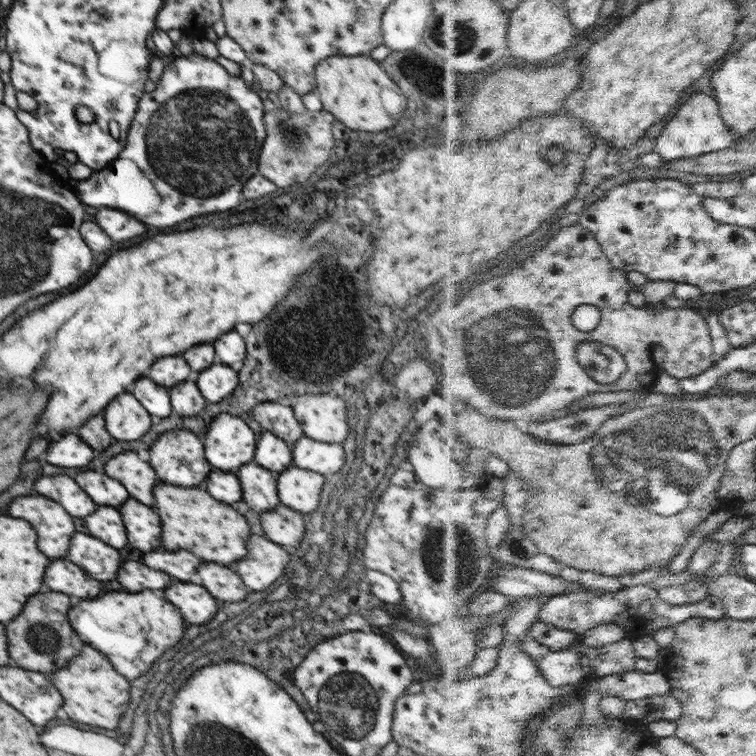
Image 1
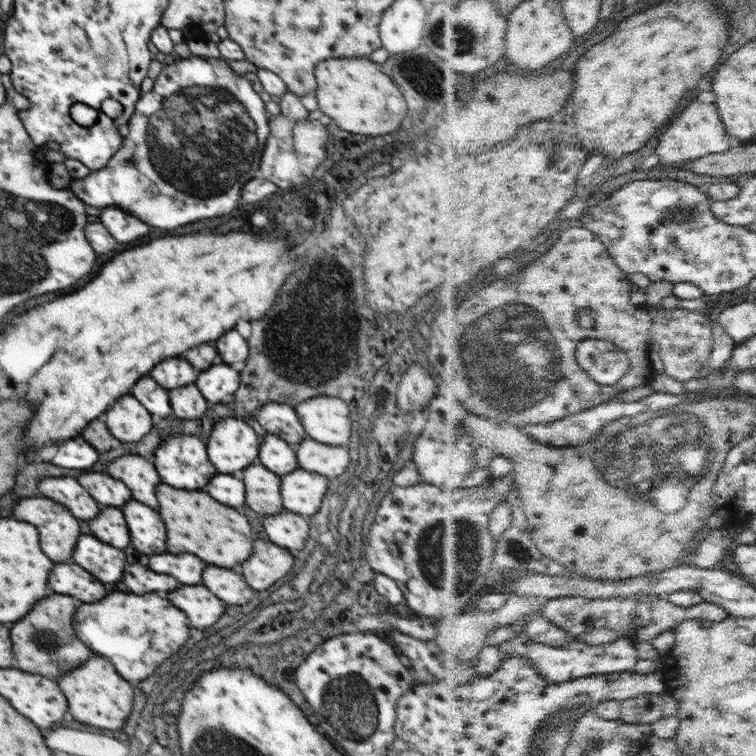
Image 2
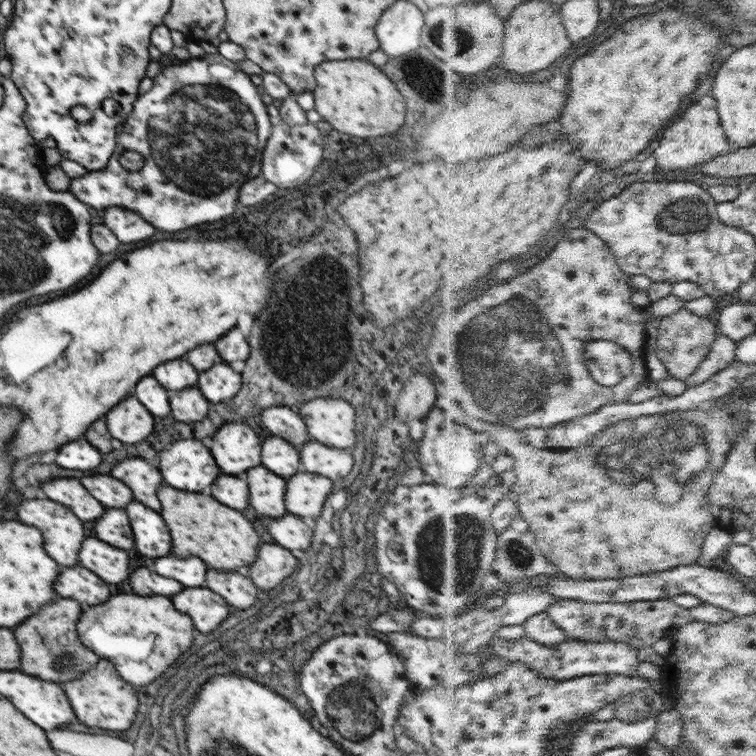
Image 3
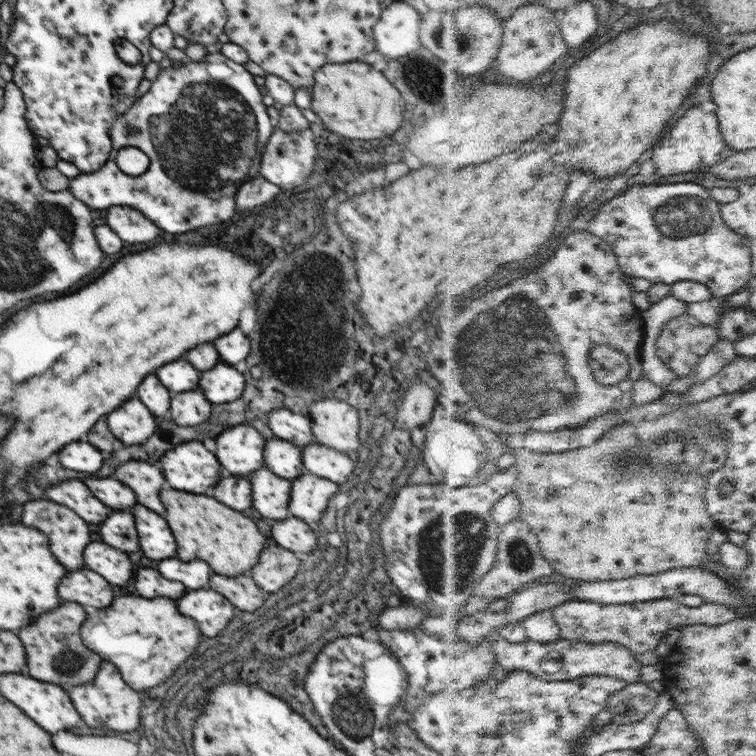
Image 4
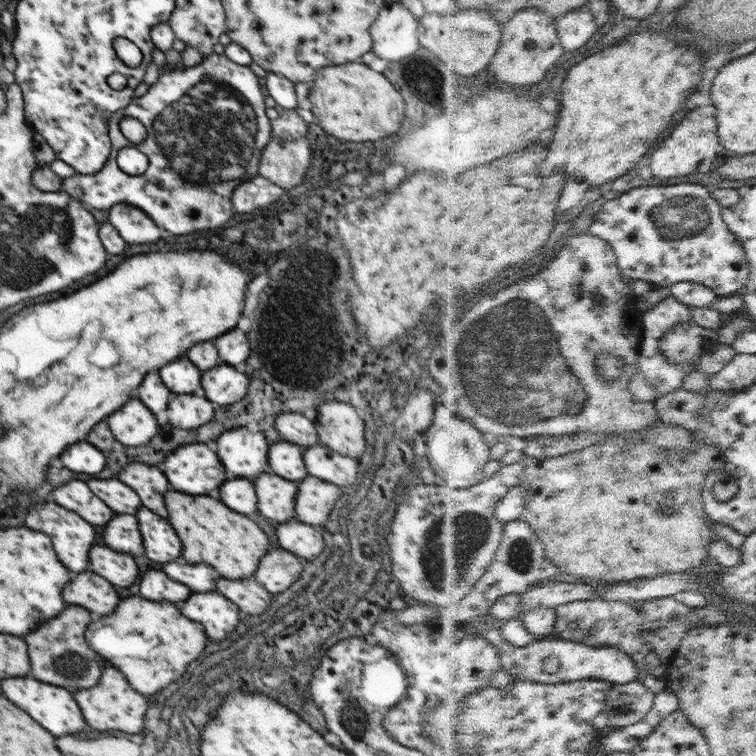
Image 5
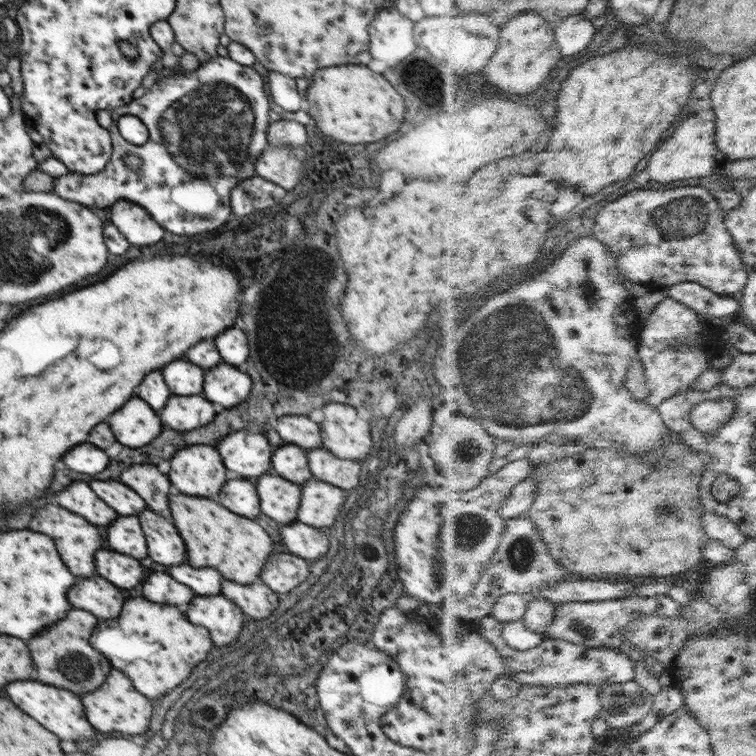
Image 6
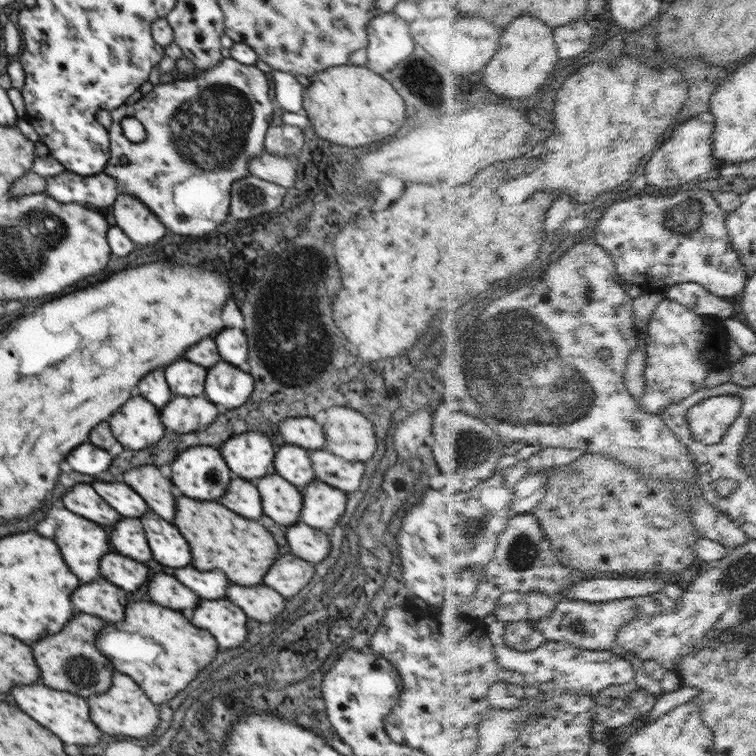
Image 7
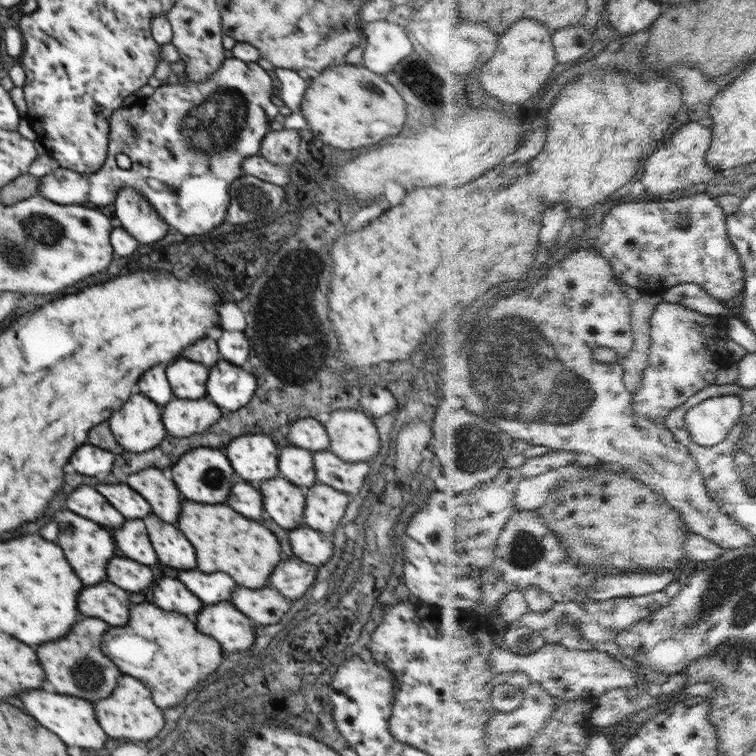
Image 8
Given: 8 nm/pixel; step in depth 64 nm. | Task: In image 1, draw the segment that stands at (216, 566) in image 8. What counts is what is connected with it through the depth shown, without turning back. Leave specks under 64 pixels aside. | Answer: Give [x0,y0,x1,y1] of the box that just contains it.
[154,484,250,564]

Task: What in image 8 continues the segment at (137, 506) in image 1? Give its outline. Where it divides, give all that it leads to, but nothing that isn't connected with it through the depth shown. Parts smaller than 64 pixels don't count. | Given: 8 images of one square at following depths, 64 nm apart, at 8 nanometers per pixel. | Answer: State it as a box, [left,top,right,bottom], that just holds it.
[144,514,196,568]

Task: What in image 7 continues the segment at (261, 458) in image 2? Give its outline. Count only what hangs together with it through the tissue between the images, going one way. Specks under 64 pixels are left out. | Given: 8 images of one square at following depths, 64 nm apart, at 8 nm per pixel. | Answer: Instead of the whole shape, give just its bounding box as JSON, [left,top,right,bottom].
[274,443,315,488]

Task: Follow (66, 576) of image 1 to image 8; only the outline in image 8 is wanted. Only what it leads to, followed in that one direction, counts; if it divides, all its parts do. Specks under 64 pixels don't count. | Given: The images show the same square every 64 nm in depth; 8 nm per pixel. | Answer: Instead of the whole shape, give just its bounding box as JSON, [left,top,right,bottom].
[78,580,130,626]

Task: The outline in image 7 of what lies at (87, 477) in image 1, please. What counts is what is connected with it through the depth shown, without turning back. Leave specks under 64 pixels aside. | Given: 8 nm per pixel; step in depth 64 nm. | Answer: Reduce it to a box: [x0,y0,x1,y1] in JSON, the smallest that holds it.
[92,482,148,518]

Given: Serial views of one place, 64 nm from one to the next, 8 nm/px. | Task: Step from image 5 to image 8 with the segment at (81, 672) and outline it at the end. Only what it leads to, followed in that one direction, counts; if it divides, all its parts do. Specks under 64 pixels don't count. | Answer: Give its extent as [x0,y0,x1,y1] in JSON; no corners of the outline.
[36,618,120,702]

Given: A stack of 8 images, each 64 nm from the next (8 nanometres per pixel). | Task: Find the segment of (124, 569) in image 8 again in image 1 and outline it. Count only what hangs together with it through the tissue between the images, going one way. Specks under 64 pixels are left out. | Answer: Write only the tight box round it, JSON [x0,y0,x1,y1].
[68,532,120,580]

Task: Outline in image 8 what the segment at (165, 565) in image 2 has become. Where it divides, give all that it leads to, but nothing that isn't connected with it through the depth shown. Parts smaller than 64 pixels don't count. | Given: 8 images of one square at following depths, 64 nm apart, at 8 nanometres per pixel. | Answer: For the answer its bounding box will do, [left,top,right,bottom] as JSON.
[178,570,234,604]

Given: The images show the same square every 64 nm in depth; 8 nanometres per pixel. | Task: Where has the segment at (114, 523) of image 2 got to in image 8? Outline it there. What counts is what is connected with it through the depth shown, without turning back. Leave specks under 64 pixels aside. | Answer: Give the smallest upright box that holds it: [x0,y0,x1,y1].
[111,520,158,566]

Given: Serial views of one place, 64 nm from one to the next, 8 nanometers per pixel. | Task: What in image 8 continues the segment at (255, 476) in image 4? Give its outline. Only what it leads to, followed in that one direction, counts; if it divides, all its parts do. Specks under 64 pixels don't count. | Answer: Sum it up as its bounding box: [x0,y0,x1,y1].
[260,474,306,528]

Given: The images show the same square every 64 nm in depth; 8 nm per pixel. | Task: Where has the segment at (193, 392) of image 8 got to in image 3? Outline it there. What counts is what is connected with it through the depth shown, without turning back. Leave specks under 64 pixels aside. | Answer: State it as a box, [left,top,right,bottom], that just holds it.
[152,360,198,390]

